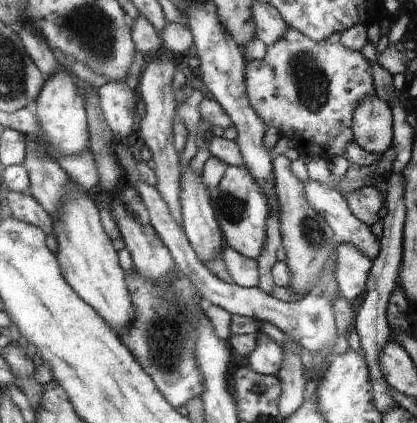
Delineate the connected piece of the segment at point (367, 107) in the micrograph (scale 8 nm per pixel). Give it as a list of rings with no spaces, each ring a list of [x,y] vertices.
[[[370,96],[357,107],[352,131],[357,143],[366,153],[383,156],[391,148],[391,109],[377,96]]]

